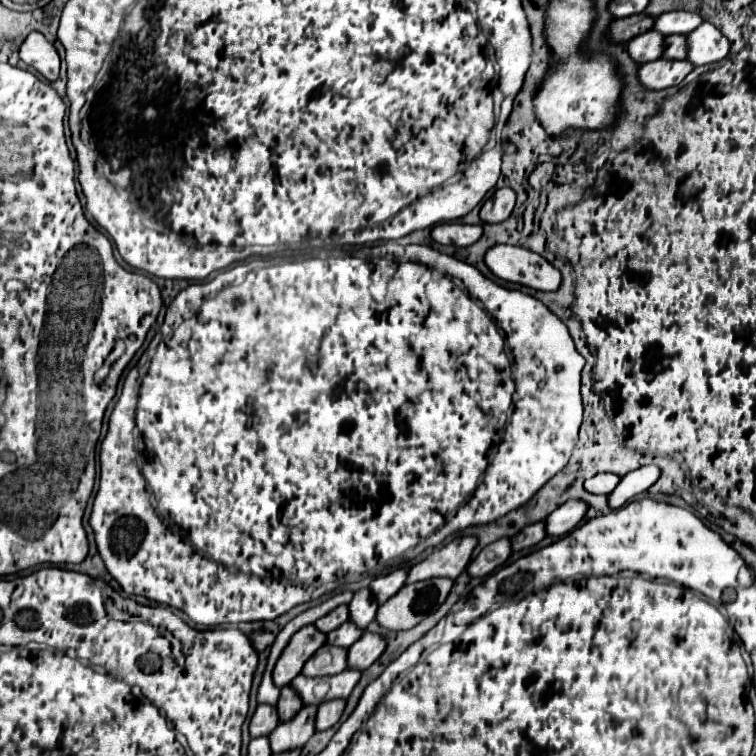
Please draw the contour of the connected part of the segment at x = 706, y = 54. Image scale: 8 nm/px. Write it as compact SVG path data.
M702 23L700 27L696 27L692 33L686 35L686 41L688 41L686 61L690 61L694 67L718 63L730 51L728 39L710 23Z

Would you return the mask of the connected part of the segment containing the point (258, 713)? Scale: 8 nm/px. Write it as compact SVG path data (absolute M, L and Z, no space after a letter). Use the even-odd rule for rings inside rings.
M258 705L250 719L250 737L268 735L278 725L278 713L272 705Z

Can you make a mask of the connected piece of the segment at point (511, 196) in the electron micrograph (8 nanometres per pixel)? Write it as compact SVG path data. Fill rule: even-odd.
M510 187L496 189L494 195L484 201L484 205L480 209L480 219L484 223L502 223L510 217L514 203L516 203L514 189L510 189Z

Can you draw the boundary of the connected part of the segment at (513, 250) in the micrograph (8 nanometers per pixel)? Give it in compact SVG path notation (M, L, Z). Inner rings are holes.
M494 245L484 257L490 271L512 283L528 285L538 291L556 291L560 287L560 271L542 255L512 245Z

